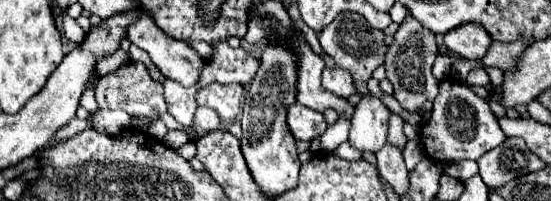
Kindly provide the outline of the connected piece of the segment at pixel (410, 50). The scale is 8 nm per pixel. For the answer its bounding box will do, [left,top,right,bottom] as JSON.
[386,17,438,113]

